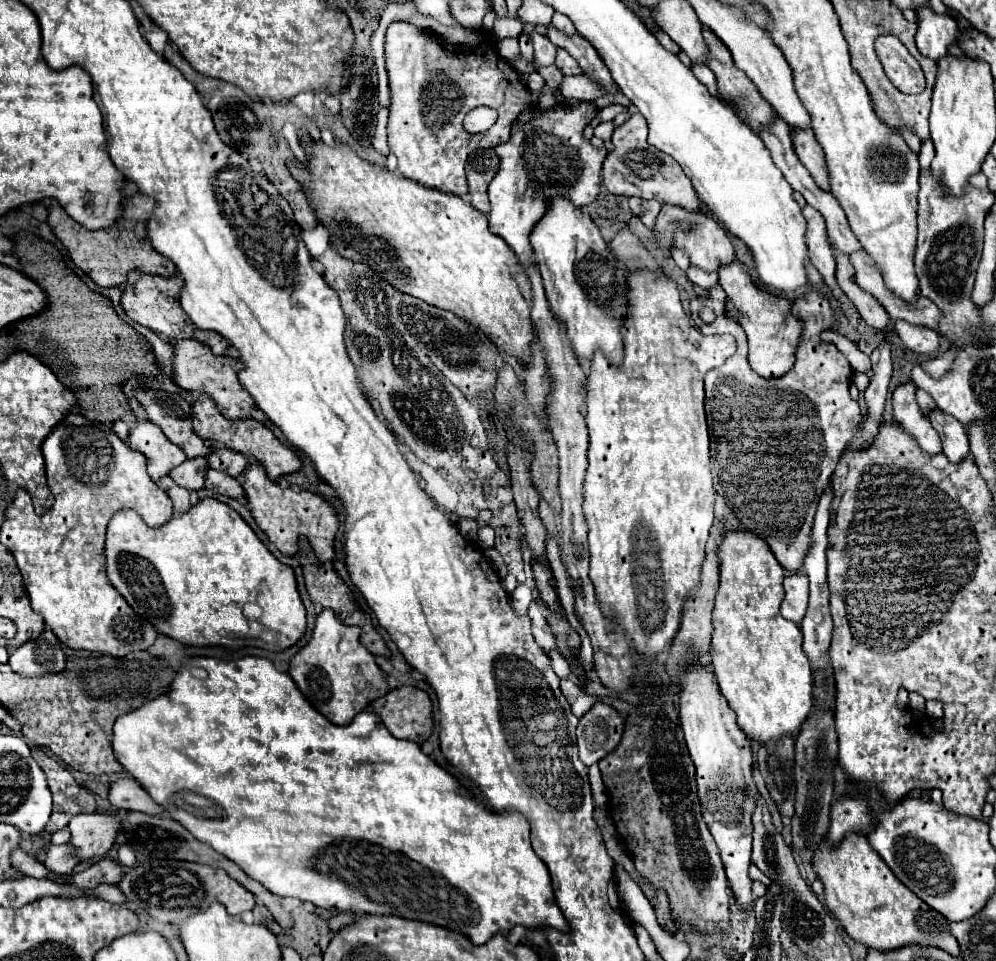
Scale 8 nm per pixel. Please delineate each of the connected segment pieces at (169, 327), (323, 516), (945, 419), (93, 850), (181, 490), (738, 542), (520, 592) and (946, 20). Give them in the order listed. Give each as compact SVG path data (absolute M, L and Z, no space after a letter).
M129 271L127 275L127 283L123 287L123 295L121 295L121 307L123 311L129 315L129 319L133 319L135 323L159 333L165 339L197 339L201 343L205 343L207 347L211 347L213 353L223 355L225 349L229 347L229 343L215 331L201 331L197 329L191 319L183 313L181 305L179 305L179 289L183 285L183 279L179 275L171 275L171 277L163 277L163 275L145 275L141 271Z
M249 463L249 469L241 475L241 485L245 489L245 497L251 509L251 515L259 529L269 537L269 541L283 553L295 555L297 553L297 537L307 535L309 543L315 551L315 557L325 563L333 559L333 539L337 533L337 517L333 507L315 493L305 489L293 491L291 487L281 489L277 483L269 481L265 469L259 463Z
M935 409L929 413L929 421L933 429L939 433L943 441L943 453L951 463L961 463L965 457L971 455L965 427L961 427L961 423L955 417L949 417L947 413Z
M75 815L69 821L71 839L69 845L75 847L81 863L103 857L115 843L115 835L119 831L119 819L115 815Z
M161 477L159 487L171 497L173 501L173 509L175 513L185 513L191 507L191 499L189 499L189 491L185 487L179 487L171 477Z
M749 531L725 533L717 555L721 561L721 577L713 609L715 631L711 637L711 661L721 695L729 701L729 707L737 715L739 727L751 741L757 741L759 745L769 745L783 739L785 735L797 737L801 725L813 711L813 667L803 651L803 633L799 625L783 619L779 613L779 605L785 595L785 569L773 557L771 549L767 549L765 541L757 539Z
M519 583L517 589L511 593L511 607L513 611L521 617L521 615L527 615L527 609L529 609L529 603L533 601L531 597L531 589L525 585L525 583Z
M929 3L917 11L919 29L915 35L917 49L921 55L939 61L949 53L949 47L959 43L959 27L949 15L935 15Z

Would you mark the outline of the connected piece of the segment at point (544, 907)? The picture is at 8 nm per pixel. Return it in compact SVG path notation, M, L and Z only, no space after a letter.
M251 655L237 661L219 663L213 657L187 659L177 671L177 677L173 677L173 685L167 693L153 697L153 701L145 701L145 705L133 713L117 717L113 725L113 753L121 767L153 797L153 801L163 805L163 809L177 823L185 825L185 829L189 829L197 841L211 845L217 853L237 863L251 879L259 881L265 889L279 897L297 897L301 901L311 901L317 907L333 907L339 911L417 919L447 929L457 929L475 945L485 943L499 931L507 933L513 925L537 927L545 923L549 927L569 931L567 921L555 903L549 871L531 849L529 823L521 813L493 813L485 805L475 803L475 799L469 793L463 793L461 785L433 759L429 759L417 743L395 739L373 711L361 711L345 727L333 725L309 705L293 679L287 673L277 671L269 659Z

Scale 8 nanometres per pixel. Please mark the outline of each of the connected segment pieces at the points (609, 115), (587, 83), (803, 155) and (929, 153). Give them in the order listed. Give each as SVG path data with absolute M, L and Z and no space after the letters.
M615 103L615 105L607 105L607 107L599 109L599 111L596 112L596 118L602 123L612 120L619 115L619 113L627 113L627 111L629 111L629 107Z
M577 75L577 77L563 77L561 83L561 93L565 97L577 97L581 101L593 101L597 97L601 97L601 85L597 85L595 81L591 81L585 75Z
M795 129L793 131L793 143L795 143L797 157L807 167L807 171L811 173L813 181L817 183L817 187L823 189L823 191L831 191L829 171L827 171L827 165L825 165L823 149L815 141L813 131L811 129Z
M929 138L927 141L923 141L921 145L921 153L919 153L919 163L921 166L921 172L925 172L930 168L931 162L935 156L935 149L932 140Z

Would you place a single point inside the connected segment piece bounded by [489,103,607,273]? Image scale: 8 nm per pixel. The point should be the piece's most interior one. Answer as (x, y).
(548, 157)

